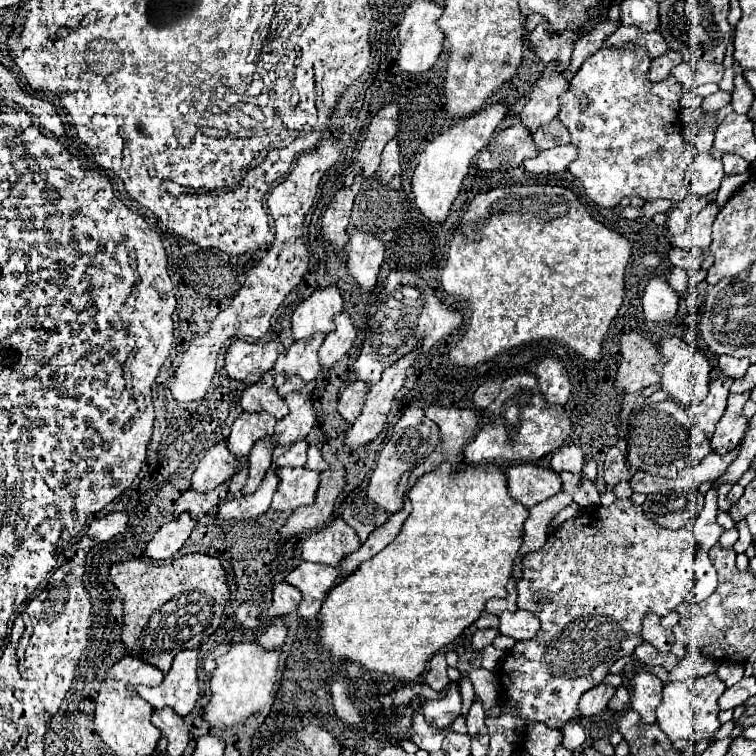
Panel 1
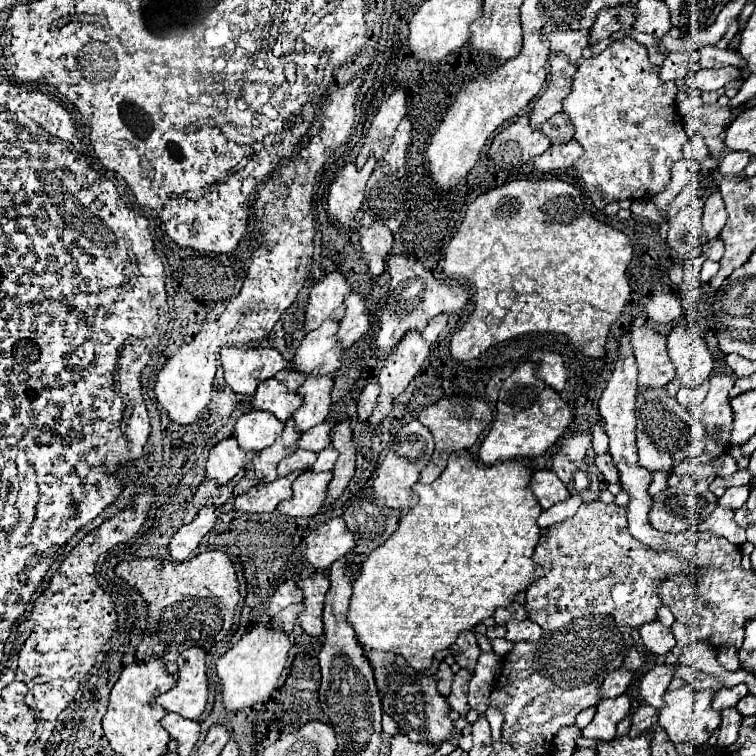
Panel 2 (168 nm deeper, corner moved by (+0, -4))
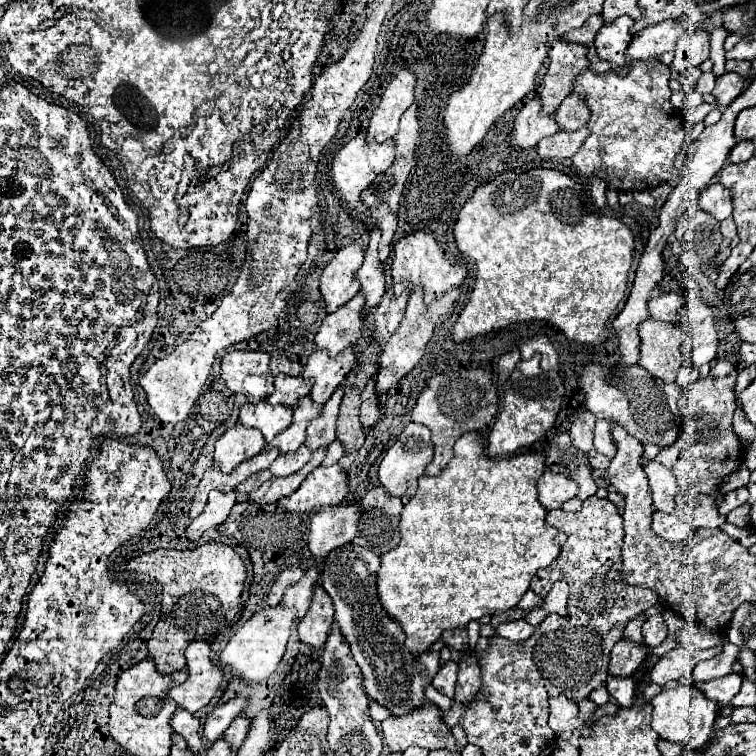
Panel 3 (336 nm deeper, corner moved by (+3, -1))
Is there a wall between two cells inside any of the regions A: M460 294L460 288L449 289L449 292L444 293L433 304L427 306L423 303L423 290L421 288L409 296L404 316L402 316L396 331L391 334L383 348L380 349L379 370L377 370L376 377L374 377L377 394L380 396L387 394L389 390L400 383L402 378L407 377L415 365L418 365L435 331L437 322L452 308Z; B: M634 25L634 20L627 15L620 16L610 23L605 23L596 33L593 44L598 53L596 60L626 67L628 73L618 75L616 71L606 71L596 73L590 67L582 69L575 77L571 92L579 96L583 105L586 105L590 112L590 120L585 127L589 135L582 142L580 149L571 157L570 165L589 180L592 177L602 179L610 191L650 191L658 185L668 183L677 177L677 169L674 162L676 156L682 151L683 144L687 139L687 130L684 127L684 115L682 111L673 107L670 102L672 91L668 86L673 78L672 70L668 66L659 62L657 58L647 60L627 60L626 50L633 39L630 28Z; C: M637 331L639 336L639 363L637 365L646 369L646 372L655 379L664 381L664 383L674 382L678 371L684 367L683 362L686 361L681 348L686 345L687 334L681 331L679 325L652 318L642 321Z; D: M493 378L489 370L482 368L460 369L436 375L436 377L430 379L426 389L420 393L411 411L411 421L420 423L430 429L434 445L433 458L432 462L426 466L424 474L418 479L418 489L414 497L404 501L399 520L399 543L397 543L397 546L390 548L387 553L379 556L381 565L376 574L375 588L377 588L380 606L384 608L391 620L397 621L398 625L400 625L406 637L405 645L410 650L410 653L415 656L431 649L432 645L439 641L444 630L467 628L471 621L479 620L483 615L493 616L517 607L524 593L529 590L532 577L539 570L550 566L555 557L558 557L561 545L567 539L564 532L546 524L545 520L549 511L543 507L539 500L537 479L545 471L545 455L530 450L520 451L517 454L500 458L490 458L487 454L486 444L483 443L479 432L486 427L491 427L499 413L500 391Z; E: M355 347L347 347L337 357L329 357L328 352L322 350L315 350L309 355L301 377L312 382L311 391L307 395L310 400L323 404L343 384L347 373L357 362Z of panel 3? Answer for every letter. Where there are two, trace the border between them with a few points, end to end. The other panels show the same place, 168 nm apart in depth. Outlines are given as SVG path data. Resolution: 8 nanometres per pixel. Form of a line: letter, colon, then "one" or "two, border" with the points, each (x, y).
A: one
B: one
C: one
D: two, border (478, 432), (465, 432), (453, 444), (452, 455), (438, 474), (424, 474)
E: one

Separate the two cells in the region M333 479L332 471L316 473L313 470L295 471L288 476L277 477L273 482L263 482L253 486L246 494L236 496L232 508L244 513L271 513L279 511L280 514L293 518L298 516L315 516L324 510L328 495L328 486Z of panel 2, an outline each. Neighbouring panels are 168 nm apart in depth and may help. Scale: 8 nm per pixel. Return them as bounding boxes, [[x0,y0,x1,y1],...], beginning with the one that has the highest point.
[[276,470,333,518],[232,471,302,513]]

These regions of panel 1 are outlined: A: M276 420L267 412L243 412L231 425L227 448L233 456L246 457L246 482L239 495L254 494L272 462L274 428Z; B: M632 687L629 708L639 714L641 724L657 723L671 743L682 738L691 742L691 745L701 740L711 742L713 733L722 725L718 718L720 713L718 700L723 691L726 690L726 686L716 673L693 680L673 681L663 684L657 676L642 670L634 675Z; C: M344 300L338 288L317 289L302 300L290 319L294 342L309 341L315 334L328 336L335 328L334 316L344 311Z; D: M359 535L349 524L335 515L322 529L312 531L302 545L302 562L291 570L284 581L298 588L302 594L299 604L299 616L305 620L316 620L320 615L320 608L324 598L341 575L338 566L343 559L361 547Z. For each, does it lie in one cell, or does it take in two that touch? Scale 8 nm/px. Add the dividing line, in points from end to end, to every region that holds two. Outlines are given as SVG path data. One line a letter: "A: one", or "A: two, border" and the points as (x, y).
A: two, border (272, 436), (266, 435), (259, 439), (250, 448), (246, 456)
B: two, border (664, 684), (661, 688), (661, 700), (654, 709), (656, 722)
C: one
D: two, border (302, 560), (305, 559), (337, 567)

